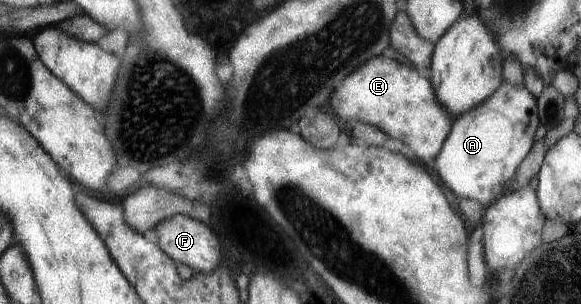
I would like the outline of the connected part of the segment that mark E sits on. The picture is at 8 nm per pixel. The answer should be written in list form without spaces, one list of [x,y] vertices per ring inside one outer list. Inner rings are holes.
[[[390,53],[379,55],[371,63],[363,63],[363,67],[359,67],[359,71],[353,71],[351,75],[347,75],[347,79],[339,85],[339,91],[335,91],[335,95],[331,95],[329,105],[345,121],[352,119],[373,125],[385,135],[401,140],[403,145],[413,152],[417,161],[429,166],[442,151],[443,143],[454,123],[454,116],[439,103],[436,89],[431,81],[419,75],[419,71],[414,66],[397,63]]]

